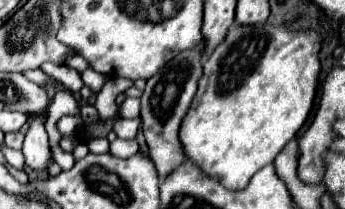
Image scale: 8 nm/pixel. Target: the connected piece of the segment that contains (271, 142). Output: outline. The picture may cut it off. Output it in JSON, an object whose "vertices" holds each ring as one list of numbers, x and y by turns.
{"vertices":[[263,24,259,28,229,28,227,38,203,64,203,76,199,80,197,94,179,128,179,142,183,154,189,162,201,168,209,178,219,180,227,190,243,190,255,172,271,164,281,148,295,138,299,128,305,124,319,82,321,62,319,62,319,42,317,32,291,32,283,26]]}

